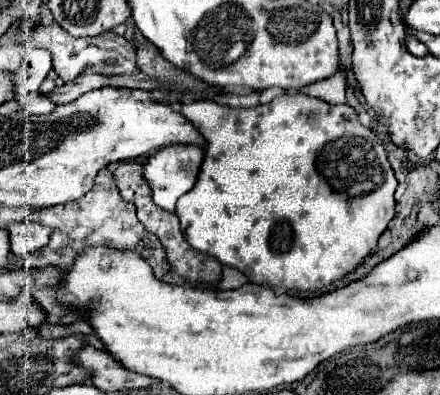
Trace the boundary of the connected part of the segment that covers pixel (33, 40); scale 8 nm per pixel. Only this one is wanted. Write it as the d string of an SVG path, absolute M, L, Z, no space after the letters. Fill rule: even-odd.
M23 22L17 44L27 46L27 48L49 50L53 56L53 70L59 74L59 78L63 82L73 82L77 78L77 74L83 70L83 66L87 66L87 64L95 66L97 72L101 72L101 74L127 74L127 72L137 70L133 44L113 32L105 32L103 36L95 36L95 38L73 38L73 36L67 36L67 32L63 32L63 28L59 28L57 22L53 22L49 26L43 26L43 24L33 26L29 22ZM109 60L113 60L113 64L105 66L105 62L109 62Z

